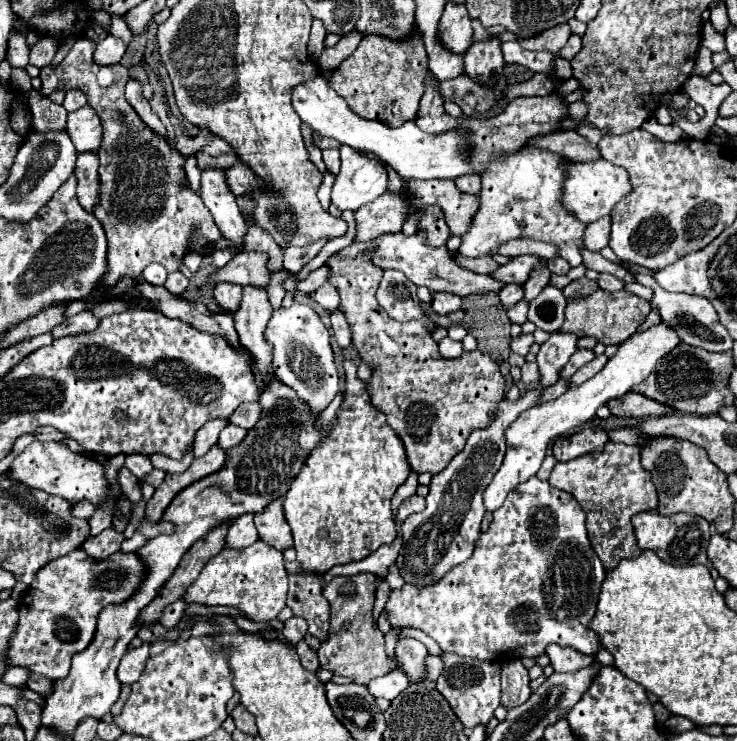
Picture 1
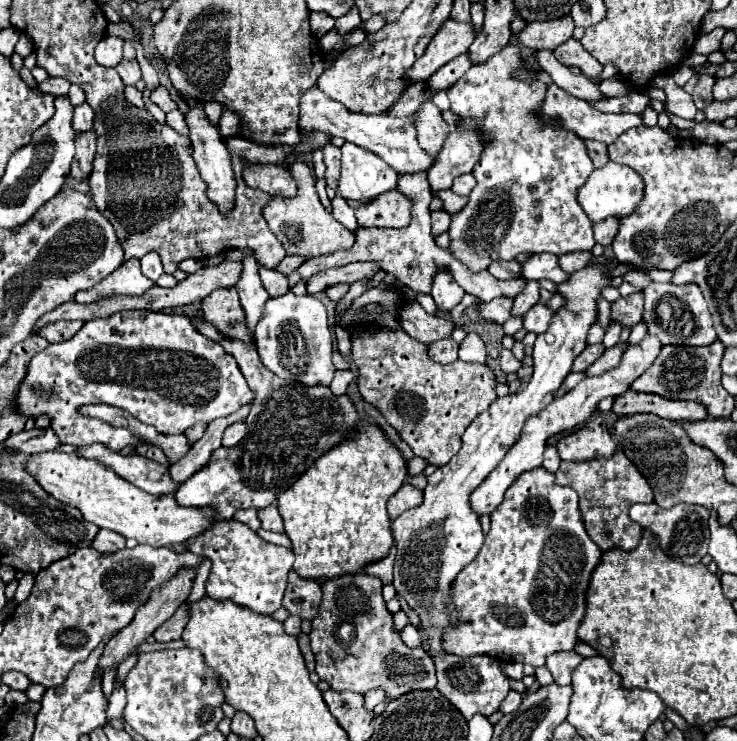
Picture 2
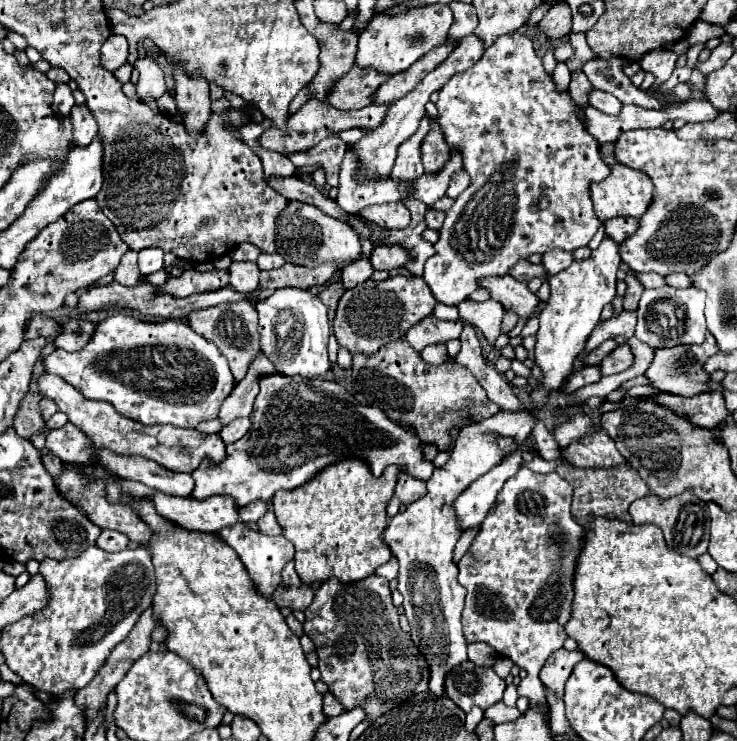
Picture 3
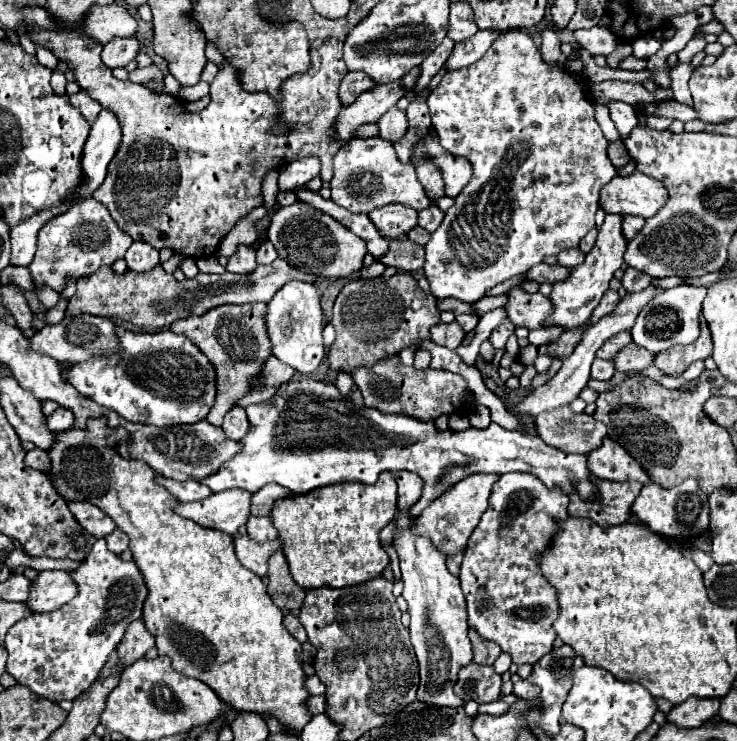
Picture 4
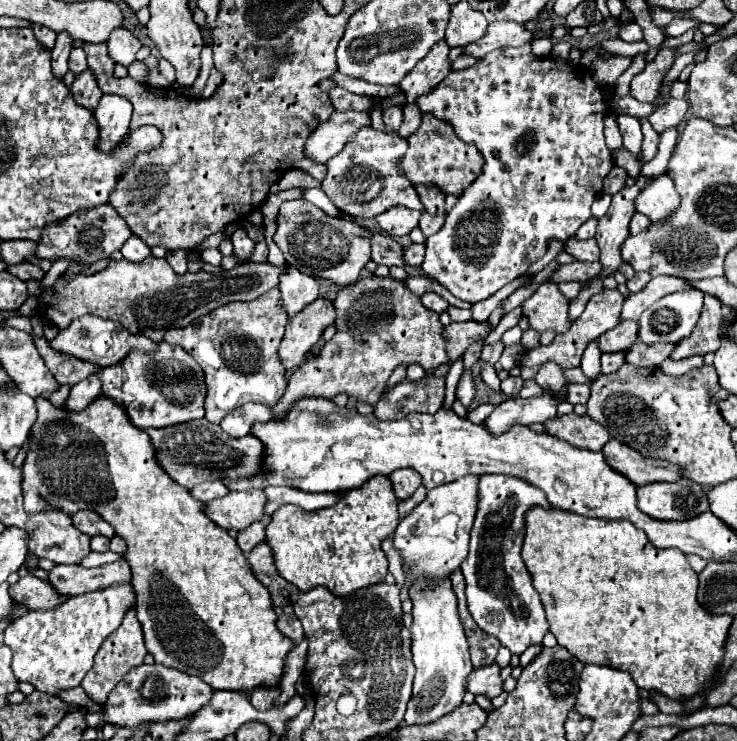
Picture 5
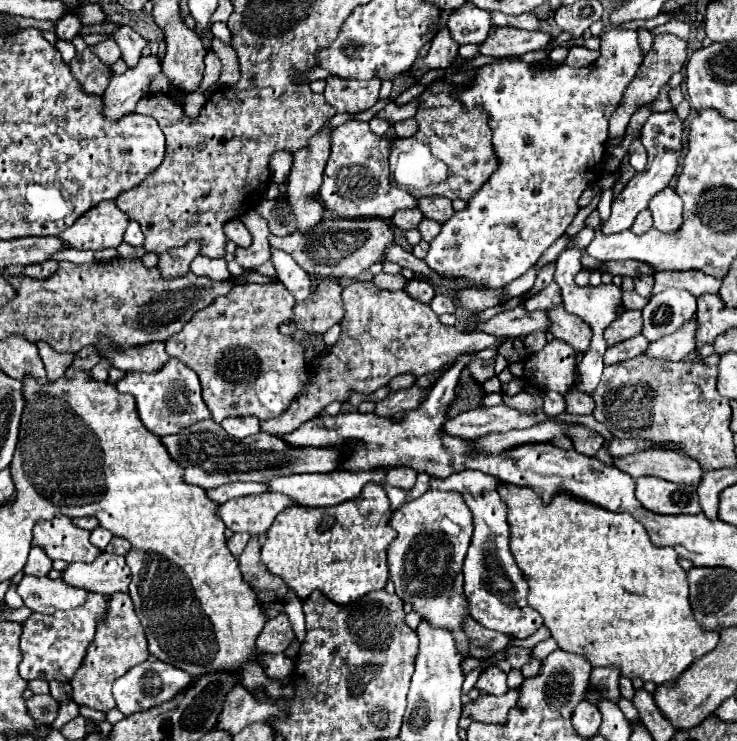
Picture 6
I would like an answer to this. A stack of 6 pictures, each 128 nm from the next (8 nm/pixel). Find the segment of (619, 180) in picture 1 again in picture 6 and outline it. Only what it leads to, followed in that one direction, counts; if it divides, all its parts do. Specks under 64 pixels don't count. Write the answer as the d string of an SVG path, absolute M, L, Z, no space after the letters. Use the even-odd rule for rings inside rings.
M670 186L650 200L648 210L652 212L654 226L660 232L672 232L682 224L682 200Z

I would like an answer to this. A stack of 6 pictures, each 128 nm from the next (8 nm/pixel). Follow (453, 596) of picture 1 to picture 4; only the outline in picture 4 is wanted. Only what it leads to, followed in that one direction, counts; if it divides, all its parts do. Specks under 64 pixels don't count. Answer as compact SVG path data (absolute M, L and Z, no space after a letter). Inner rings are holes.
M504 474L500 476L500 480L494 484L492 488L492 494L490 494L490 508L484 512L480 524L474 528L468 544L466 544L466 552L464 552L464 560L462 560L462 566L460 566L460 586L464 590L464 596L468 600L468 626L474 628L482 638L486 640L492 640L496 642L502 652L508 652L512 656L512 662L514 664L536 664L544 654L548 654L552 648L554 648L554 640L556 640L556 630L552 628L554 620L560 616L560 604L556 602L556 590L552 588L552 584L548 584L548 580L544 580L544 574L540 572L540 566L538 566L538 556L540 552L548 552L548 548L552 546L552 536L556 536L556 532L560 530L558 522L560 520L566 520L568 518L568 496L564 496L564 492L560 492L558 488L546 488L540 480L536 480L536 476L532 474ZM520 680L518 684L514 684L514 694L520 696L520 698L526 698L530 700L530 704L536 708L536 702L540 702L540 688L536 688L532 682L526 682L526 680Z

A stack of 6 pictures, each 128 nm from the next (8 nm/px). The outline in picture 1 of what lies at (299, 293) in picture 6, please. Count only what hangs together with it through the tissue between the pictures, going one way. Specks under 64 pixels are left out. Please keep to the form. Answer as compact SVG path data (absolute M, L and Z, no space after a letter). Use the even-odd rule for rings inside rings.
M294 302L290 308L280 308L272 314L272 320L266 328L266 340L272 344L274 354L274 370L276 376L296 390L300 400L304 400L310 412L322 414L326 406L340 392L338 372L334 364L334 354L330 348L328 328L320 322L316 312L308 304Z

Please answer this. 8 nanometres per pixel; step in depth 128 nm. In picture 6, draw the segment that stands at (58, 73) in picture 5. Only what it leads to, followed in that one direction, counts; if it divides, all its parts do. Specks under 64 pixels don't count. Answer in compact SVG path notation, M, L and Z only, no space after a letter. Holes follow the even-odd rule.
M72 14L72 16L64 16L64 20L60 20L60 24L56 24L56 36L58 40L66 40L70 42L74 36L80 34L80 20Z

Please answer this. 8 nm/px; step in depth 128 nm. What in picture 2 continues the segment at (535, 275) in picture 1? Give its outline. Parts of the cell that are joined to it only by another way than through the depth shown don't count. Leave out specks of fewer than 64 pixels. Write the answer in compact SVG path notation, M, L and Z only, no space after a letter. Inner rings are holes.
M528 282L524 286L524 292L520 292L520 296L516 296L514 300L514 308L512 308L512 314L514 316L524 316L538 300L538 290L540 290L540 284L538 282Z

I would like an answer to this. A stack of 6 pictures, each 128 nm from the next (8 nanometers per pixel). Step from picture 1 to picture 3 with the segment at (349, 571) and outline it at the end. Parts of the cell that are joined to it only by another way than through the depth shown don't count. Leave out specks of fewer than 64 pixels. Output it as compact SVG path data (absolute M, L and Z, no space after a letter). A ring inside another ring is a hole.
M392 556L392 558L390 558L386 564L384 564L384 566L378 566L374 574L384 576L386 580L394 580L394 578L398 576L398 564L396 564L396 558Z

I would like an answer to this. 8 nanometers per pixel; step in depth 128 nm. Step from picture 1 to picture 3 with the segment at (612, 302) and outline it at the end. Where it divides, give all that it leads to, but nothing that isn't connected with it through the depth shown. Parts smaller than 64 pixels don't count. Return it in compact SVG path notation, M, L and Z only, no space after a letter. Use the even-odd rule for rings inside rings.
M628 272L628 274L626 274L626 286L628 286L628 290L626 290L626 296L624 296L624 310L636 310L644 288L642 288L642 284L636 280L634 272Z

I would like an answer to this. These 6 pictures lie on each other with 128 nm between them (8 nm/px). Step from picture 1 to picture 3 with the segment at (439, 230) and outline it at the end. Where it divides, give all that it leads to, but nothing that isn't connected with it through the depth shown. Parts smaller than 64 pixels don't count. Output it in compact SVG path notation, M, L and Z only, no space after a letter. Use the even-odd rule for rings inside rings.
M430 208L428 214L426 214L426 224L428 224L428 228L432 228L432 230L440 230L442 224L444 224L444 218L446 218L444 212L438 212L438 210Z

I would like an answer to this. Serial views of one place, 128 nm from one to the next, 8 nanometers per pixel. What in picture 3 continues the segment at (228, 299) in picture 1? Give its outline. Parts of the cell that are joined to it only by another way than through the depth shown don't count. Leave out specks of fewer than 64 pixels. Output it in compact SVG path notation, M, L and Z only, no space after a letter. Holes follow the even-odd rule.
M248 300L232 302L232 304L216 304L212 308L202 308L196 312L190 312L188 324L194 332L204 336L206 340L214 342L218 350L228 358L230 370L236 380L242 380L248 372L248 366L252 360L260 354L260 334L258 334L258 312Z

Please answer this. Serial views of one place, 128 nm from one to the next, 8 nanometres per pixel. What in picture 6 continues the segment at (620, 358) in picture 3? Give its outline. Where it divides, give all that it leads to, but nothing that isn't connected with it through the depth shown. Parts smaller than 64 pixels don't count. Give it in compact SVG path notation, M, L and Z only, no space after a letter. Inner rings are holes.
M696 318L690 320L688 324L684 324L684 328L678 330L676 334L670 334L670 336L664 336L664 338L660 338L656 342L650 342L644 356L678 362L686 354L694 352L694 348L696 348L694 334L696 334Z

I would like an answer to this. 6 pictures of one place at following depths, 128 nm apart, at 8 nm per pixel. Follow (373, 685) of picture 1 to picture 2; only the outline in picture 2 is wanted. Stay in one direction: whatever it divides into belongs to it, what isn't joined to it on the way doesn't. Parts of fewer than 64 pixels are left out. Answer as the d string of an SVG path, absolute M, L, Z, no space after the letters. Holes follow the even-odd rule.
M374 688L374 690L366 692L364 696L366 696L366 708L368 710L372 710L378 702L386 702L388 700L388 696L386 696L386 692L382 688Z

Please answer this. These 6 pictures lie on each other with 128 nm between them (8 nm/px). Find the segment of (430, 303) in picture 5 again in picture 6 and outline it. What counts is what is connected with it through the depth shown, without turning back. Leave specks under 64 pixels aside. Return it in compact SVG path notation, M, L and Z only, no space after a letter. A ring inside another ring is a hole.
M412 278L412 280L408 282L408 286L406 286L406 292L408 292L412 298L416 298L416 300L420 300L420 302L424 302L424 304L430 304L432 298L436 296L434 286L428 284L428 282L422 280L422 278Z

